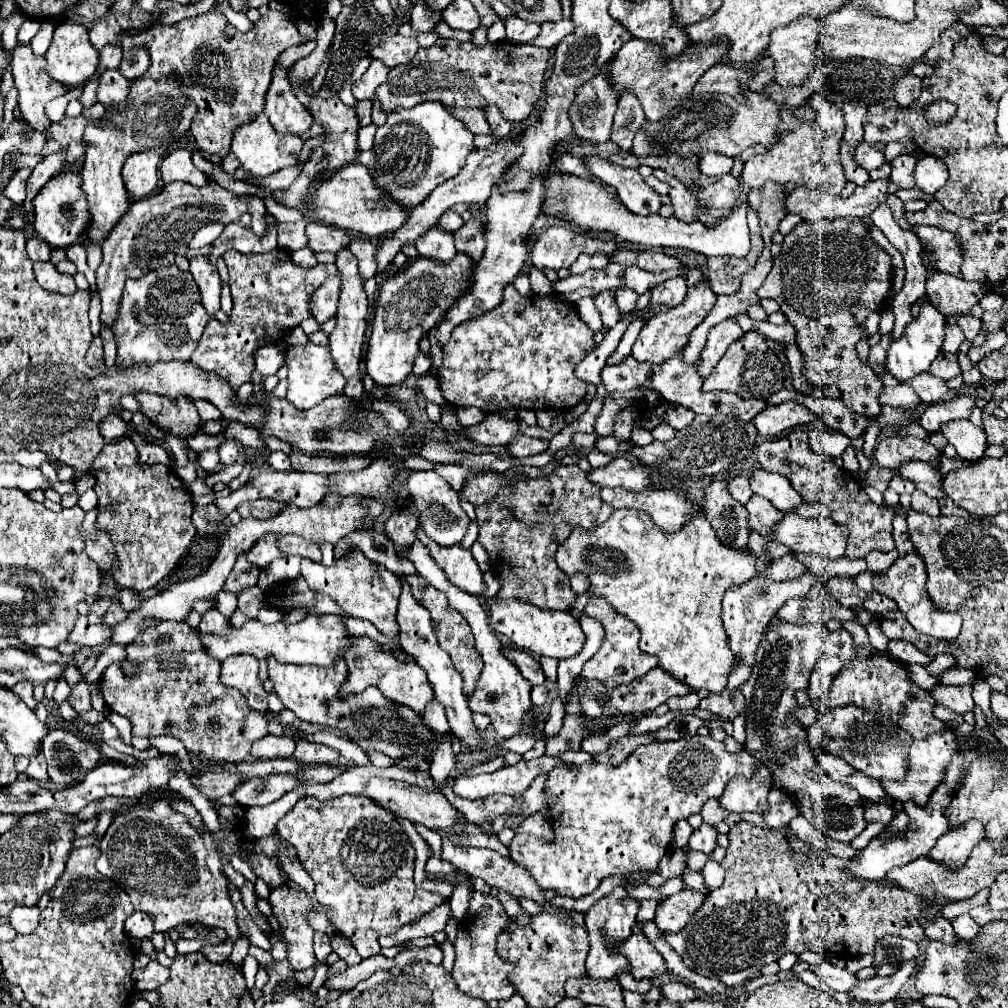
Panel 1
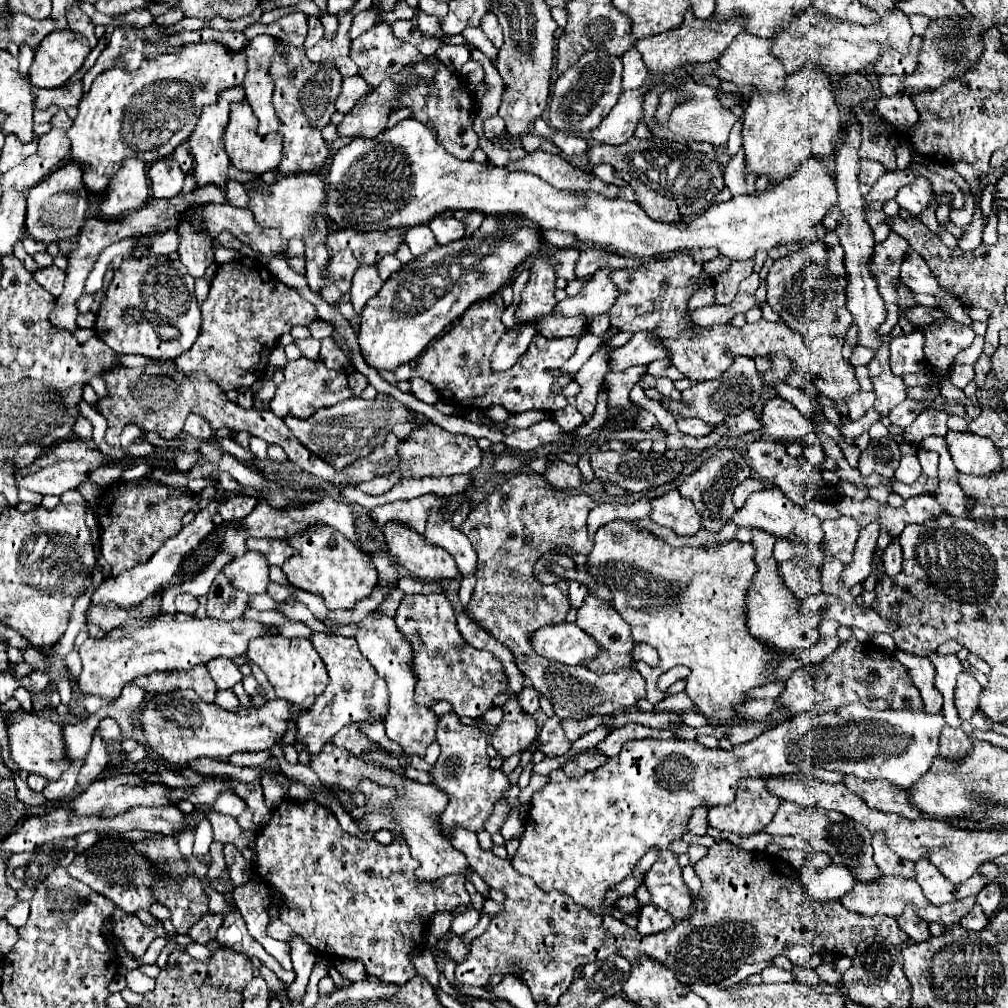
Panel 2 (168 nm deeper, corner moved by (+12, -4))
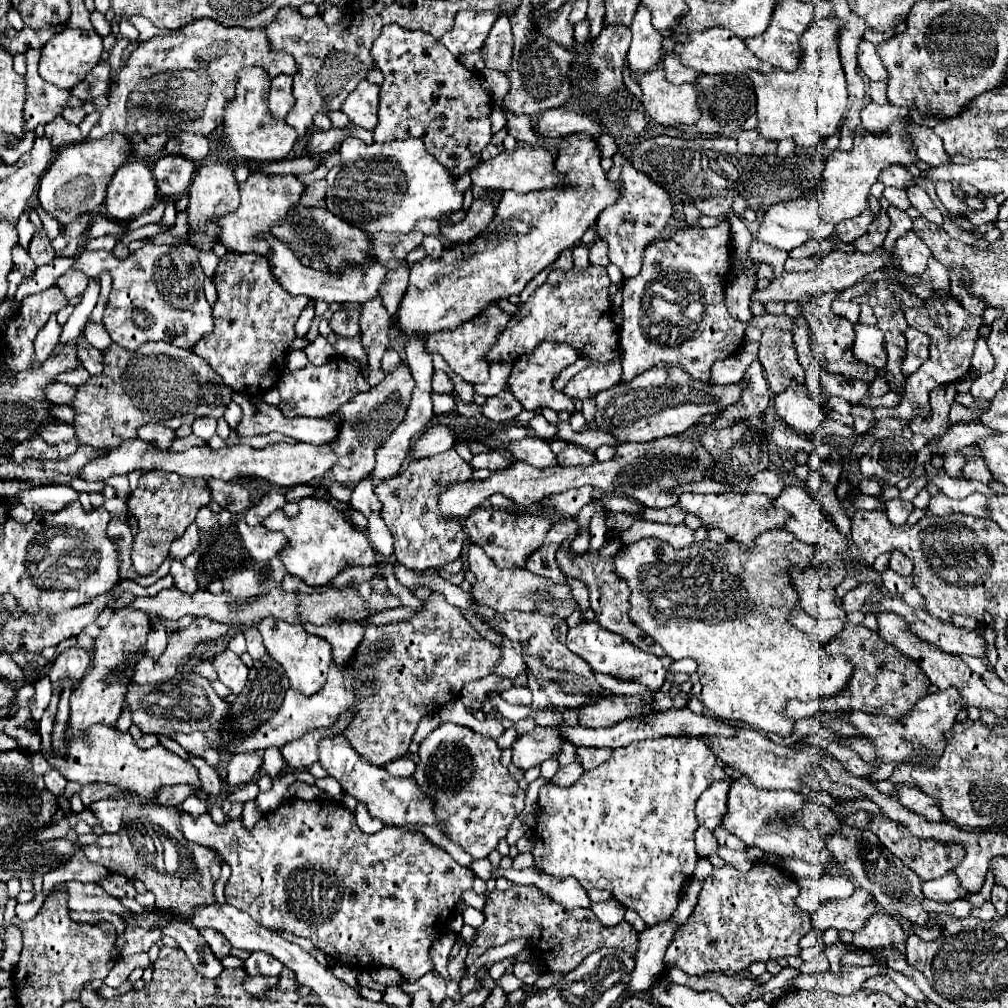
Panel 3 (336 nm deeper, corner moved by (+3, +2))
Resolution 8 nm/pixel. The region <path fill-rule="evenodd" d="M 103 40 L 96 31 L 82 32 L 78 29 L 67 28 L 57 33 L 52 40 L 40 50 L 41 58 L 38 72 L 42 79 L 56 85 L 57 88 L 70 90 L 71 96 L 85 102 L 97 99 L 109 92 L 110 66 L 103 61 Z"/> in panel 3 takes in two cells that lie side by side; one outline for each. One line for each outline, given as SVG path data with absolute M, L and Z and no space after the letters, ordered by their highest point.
M67 28L57 33L52 40L40 50L41 58L38 64L38 72L42 79L56 85L57 88L71 90L77 86L89 71L103 61L103 40L96 31L82 32L78 29Z
M105 61L99 62L77 86L70 90L71 96L85 102L88 99L97 99L109 92L110 66Z

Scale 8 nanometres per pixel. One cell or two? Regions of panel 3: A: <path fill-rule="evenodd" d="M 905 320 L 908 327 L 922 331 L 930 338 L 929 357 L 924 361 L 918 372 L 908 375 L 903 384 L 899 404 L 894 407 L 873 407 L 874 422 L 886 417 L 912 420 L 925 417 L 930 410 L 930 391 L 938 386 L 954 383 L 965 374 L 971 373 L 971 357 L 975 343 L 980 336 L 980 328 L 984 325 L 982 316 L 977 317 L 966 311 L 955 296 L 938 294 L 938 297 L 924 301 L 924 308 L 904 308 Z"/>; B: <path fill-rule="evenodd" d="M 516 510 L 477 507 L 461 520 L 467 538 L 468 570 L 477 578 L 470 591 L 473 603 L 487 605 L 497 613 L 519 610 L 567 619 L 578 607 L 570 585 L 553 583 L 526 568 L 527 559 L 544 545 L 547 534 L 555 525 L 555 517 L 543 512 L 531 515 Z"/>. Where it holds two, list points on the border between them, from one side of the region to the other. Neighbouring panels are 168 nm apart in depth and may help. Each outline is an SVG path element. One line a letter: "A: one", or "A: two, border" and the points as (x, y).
A: one
B: two, border (467, 541), (475, 543), (498, 567), (517, 566), (525, 568)

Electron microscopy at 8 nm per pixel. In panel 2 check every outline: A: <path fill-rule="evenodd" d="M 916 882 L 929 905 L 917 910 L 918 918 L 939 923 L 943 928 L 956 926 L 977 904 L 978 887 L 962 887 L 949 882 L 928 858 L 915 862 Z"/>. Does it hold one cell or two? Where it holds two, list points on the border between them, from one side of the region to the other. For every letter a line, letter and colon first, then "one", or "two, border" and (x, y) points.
A: two, border (974, 896), (970, 895), (951, 900), (939, 906), (929, 904)

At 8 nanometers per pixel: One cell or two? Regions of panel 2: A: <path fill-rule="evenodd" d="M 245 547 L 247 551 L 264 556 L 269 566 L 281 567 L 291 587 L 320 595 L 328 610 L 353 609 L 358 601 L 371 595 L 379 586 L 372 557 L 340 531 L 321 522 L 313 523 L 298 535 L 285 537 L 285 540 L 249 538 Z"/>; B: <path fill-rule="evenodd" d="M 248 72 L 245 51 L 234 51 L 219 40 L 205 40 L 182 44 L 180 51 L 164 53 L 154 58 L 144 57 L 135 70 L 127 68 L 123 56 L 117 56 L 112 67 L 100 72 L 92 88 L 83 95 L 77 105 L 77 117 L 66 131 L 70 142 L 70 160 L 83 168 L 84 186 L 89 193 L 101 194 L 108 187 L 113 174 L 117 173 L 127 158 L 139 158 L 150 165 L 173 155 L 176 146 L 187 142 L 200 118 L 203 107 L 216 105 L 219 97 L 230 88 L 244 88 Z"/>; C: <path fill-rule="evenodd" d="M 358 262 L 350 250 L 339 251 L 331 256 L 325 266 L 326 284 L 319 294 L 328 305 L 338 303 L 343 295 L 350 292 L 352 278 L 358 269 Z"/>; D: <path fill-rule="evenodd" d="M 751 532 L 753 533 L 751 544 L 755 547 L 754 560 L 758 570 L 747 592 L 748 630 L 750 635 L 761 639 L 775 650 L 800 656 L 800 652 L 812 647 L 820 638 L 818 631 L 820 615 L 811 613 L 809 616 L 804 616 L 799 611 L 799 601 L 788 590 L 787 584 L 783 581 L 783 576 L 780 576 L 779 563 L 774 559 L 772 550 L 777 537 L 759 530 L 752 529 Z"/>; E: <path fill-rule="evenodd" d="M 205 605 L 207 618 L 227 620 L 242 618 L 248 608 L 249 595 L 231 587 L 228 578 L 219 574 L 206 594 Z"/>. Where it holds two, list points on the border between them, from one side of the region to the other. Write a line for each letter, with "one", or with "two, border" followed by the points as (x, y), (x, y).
A: two, border (285, 540), (295, 552), (281, 566)
B: one
C: one
D: one
E: one

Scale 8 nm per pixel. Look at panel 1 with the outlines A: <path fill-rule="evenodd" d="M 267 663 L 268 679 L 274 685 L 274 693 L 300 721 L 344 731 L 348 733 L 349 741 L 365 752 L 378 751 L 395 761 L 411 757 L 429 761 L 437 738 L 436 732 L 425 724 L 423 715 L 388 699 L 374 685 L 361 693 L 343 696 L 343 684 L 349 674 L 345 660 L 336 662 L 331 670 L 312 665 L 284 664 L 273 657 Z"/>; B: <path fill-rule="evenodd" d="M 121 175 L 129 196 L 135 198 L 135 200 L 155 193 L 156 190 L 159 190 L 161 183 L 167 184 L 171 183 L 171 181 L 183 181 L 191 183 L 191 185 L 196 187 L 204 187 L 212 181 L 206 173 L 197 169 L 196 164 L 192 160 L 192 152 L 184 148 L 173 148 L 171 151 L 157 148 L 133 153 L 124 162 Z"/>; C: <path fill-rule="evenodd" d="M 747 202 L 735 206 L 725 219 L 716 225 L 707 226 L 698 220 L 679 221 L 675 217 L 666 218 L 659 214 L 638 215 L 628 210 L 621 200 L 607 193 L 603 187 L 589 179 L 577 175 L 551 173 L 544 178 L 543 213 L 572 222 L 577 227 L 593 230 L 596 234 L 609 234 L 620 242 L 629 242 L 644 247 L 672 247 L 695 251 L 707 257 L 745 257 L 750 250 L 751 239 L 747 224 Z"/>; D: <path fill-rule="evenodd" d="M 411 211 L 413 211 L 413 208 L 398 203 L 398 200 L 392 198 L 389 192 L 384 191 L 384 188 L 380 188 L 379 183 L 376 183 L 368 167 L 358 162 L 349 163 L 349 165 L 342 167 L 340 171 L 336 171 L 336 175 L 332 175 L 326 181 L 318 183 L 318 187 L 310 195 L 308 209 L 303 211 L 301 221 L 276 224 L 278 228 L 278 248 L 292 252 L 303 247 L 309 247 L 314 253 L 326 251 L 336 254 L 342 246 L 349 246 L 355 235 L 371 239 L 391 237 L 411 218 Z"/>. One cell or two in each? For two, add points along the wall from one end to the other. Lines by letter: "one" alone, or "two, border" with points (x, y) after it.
A: one
B: two, border (168, 151), (162, 157), (158, 166), (159, 180), (161, 182)
C: one
D: two, border (354, 235), (347, 229), (314, 220), (304, 228), (307, 246)

